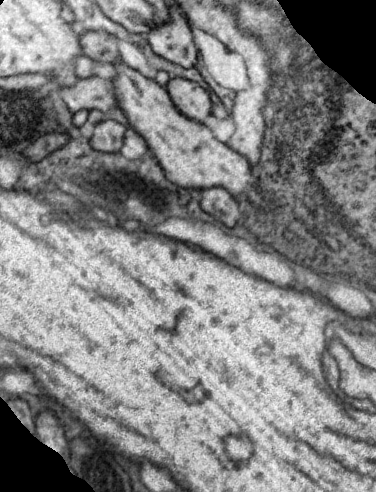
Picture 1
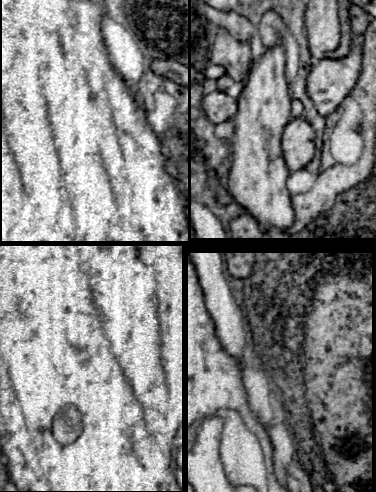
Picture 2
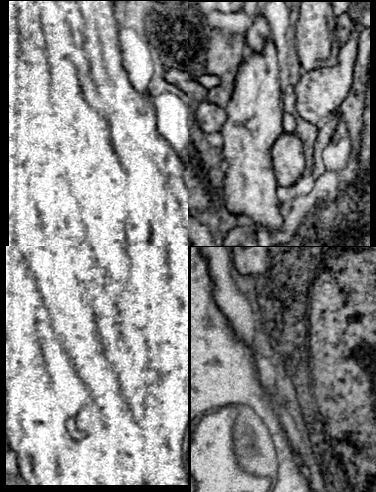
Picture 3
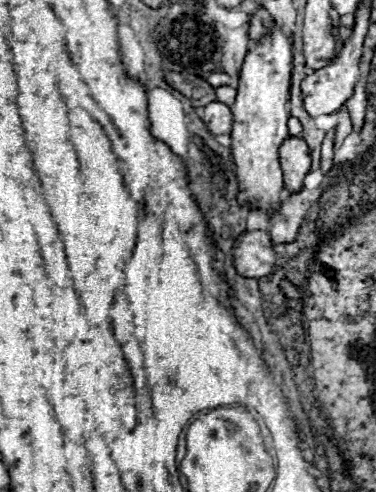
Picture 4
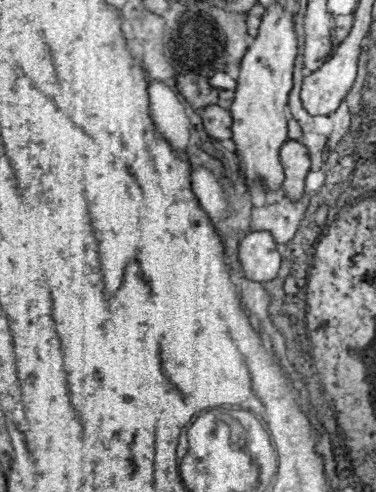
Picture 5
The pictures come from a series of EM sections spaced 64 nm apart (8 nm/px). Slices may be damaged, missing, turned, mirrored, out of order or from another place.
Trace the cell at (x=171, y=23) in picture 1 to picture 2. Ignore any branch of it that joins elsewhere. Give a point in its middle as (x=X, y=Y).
(x=332, y=80)

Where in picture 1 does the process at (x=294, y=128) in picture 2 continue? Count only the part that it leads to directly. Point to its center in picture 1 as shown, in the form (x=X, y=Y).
(x=193, y=100)

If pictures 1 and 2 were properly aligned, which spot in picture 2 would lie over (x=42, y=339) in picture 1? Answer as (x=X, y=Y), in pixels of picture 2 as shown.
(x=22, y=197)

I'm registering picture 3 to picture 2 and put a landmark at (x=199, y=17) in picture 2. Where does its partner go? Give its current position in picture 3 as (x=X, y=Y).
(x=189, y=28)

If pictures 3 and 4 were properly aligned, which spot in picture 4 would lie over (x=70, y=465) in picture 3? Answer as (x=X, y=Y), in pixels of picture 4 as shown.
(x=64, y=472)

